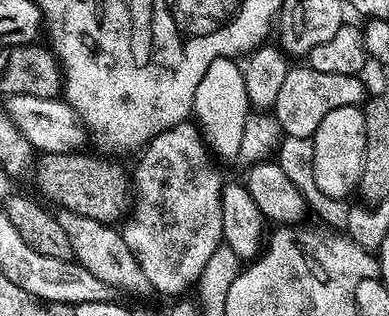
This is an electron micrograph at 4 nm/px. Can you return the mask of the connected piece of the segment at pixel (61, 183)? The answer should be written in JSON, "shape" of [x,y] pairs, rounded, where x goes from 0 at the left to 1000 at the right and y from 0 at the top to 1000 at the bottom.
{"shape":[[[226,478],[116,484],[100,509],[103,598],[134,630],[136,652],[177,661],[201,680],[221,680],[221,693],[252,693],[275,712],[316,703],[332,684],[344,649],[344,585],[334,570],[332,538],[326,547],[303,513],[285,509],[278,497],[234,497]]]}

